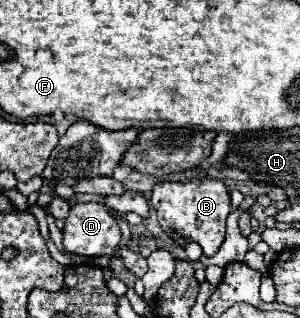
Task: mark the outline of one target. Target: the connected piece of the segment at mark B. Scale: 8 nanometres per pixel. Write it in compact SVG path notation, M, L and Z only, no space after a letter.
M191 179L185 183L157 183L151 191L151 205L157 211L159 223L163 231L175 239L175 243L183 245L195 241L203 247L205 255L213 255L219 251L225 239L225 219L231 213L231 199L229 189L221 179Z

